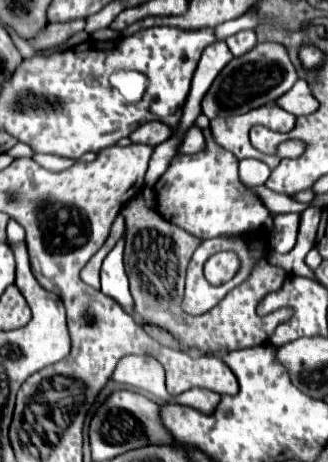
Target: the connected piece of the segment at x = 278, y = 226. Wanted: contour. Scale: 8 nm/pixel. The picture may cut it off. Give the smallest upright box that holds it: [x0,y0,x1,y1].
[269,213,301,253]

